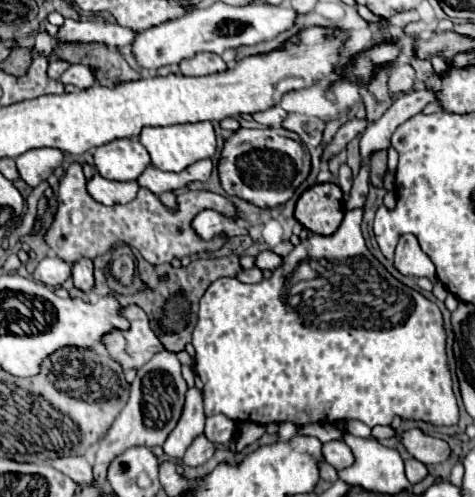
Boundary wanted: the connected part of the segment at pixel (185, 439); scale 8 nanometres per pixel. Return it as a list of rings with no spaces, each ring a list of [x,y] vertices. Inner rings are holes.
[[[190,387],[186,391],[186,401],[182,409],[182,417],[174,431],[168,435],[164,443],[164,453],[174,459],[182,459],[184,451],[190,443],[204,433],[204,411],[202,411],[202,395],[198,387]]]

